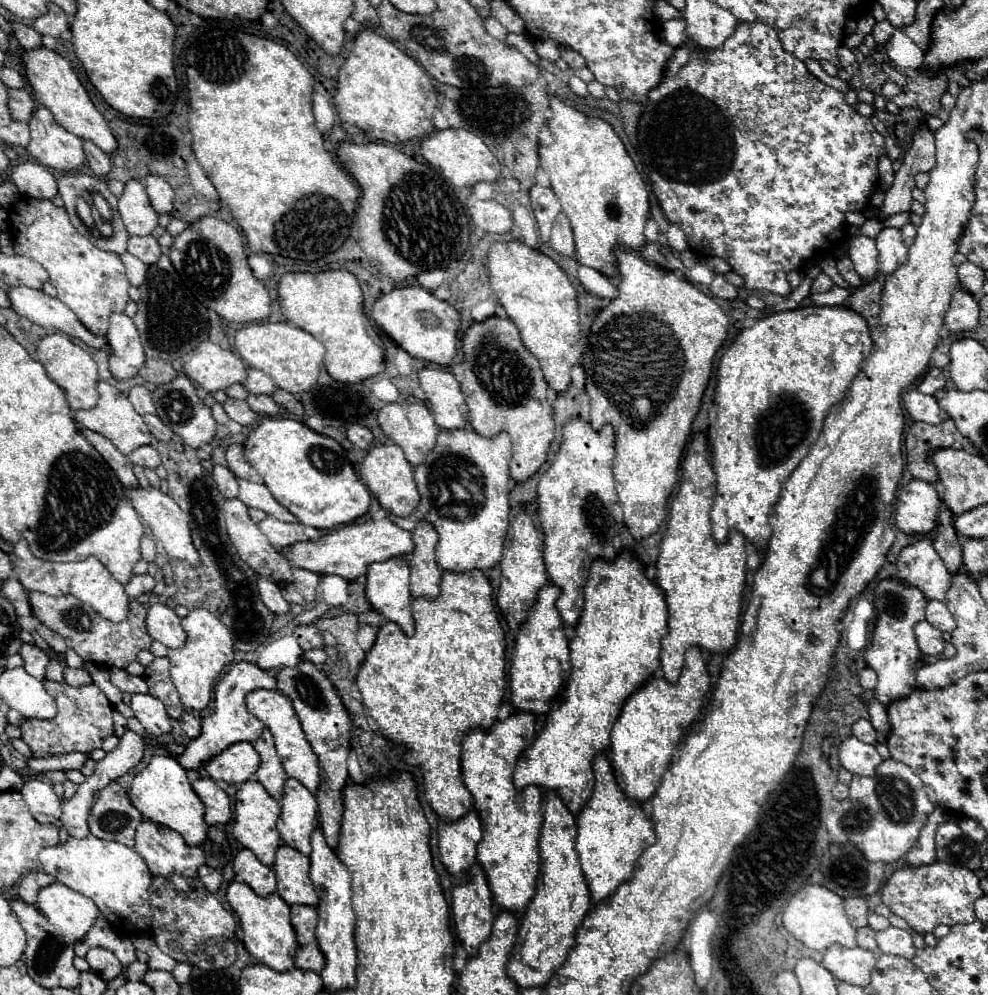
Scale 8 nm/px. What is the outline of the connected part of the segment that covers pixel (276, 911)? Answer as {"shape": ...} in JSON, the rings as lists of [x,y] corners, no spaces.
{"shape":[[[232,881],[226,891],[227,902],[238,915],[239,926],[243,933],[242,942],[246,951],[262,965],[274,971],[290,971],[294,967],[294,951],[296,951],[296,933],[290,923],[290,907],[280,899],[280,895],[272,893],[268,897],[256,895],[246,883]]]}

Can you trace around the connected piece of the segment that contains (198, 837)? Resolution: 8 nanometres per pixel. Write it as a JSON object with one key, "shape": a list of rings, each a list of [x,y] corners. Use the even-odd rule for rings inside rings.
{"shape":[[[168,755],[152,757],[146,769],[140,771],[132,781],[130,801],[146,819],[152,819],[154,823],[176,829],[186,839],[186,843],[200,845],[207,837],[208,825],[204,821],[204,803],[194,793],[186,777],[186,769],[174,757],[168,757]]]}

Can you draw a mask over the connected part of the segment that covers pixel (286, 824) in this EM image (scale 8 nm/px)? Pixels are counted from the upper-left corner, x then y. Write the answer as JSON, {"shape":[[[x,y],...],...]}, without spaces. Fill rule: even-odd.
{"shape":[[[288,779],[284,783],[284,797],[280,805],[281,815],[276,825],[280,839],[288,847],[310,855],[310,835],[320,825],[316,796],[300,781]]]}

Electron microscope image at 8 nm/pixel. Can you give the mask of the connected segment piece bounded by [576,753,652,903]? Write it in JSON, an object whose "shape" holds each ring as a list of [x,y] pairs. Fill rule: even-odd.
{"shape":[[[604,753],[594,757],[594,793],[586,807],[576,817],[576,851],[590,887],[592,901],[598,903],[610,897],[622,883],[630,881],[636,859],[652,845],[652,821],[642,811],[642,805],[626,799],[616,785],[610,761]]]}

